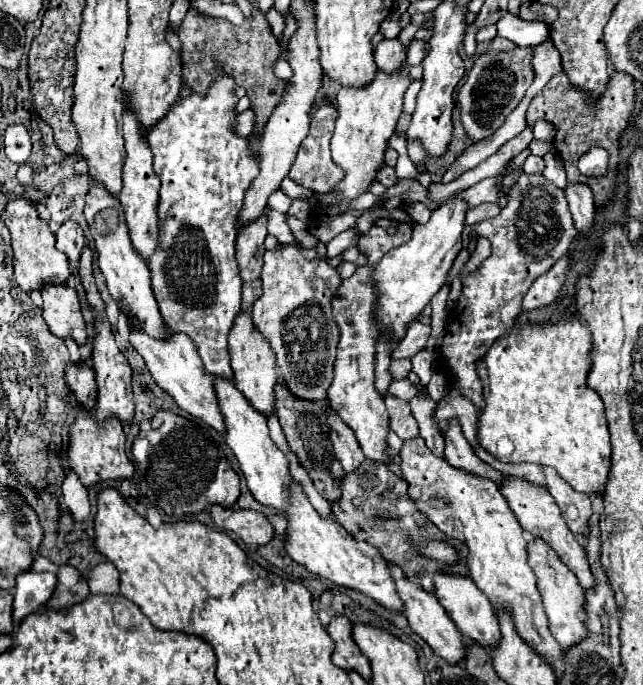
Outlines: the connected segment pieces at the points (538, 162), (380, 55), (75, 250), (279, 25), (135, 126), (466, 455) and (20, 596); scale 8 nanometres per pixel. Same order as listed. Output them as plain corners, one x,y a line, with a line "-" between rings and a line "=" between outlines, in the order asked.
530,154
530,156
526,158
522,170
524,170
526,174
542,174
542,172
544,172
544,160
538,158
538,156
534,156
534,154
=
382,40
374,48
374,62
384,74
396,74
406,66
406,46
398,40
=
68,220
60,226
60,230
56,232
56,248
60,252
64,252
70,262
76,262
80,258
80,252
86,244
86,238
84,238
84,230
80,224
=
270,8
268,10
268,14
266,14
266,20
270,22
270,26
272,26
272,34
276,36
276,38
280,38
282,36
282,32
284,32
284,18
274,10
274,8
=
124,112
124,140
126,140
126,164
124,164
124,188
120,192
120,204
124,208
128,234
134,250
148,262
152,252
158,248
158,190
160,180
152,168
152,150
148,148
146,138
142,136
140,124
132,112
=
450,420
450,428
448,428
448,436
444,436
444,442
446,442
446,462
454,468
460,468
460,470
466,470
474,476
480,476
480,478
488,478
496,484
502,482
502,474
498,470
494,470
492,466
488,466
486,462
482,462
472,446
468,444
468,440
464,438
462,434
462,428
458,424
458,420
=
26,570
16,576
14,588
14,620
22,620
32,612
38,612
56,590
56,574

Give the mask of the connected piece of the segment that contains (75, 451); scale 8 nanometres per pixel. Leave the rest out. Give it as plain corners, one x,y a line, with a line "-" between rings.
78,406
76,422
70,426
70,444
68,444
68,462
72,472
80,478
80,482
86,488
98,484
100,480
132,478
134,466
126,456
124,442
126,438
124,438
122,424
116,418
110,418
104,424
100,424
98,420
94,420
94,416
88,410

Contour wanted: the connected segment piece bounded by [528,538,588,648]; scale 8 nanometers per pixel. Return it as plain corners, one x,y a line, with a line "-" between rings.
540,538
528,544
528,564
538,576
538,590
544,600
552,636
556,636
562,648
572,648
580,644
580,640
588,638
588,628
584,624
584,588
578,584
576,576
562,564
562,560
552,552
552,548
546,548
546,544

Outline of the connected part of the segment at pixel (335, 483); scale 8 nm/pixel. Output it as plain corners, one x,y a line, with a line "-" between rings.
282,384
276,386
276,414
280,420
280,426
284,430
284,436
288,440
290,452
296,454
300,466
310,474
316,490
332,504
340,500
342,490
342,478
344,470
338,462
338,458
332,452
332,442
328,436
328,424
326,424
326,402
308,402
292,396

